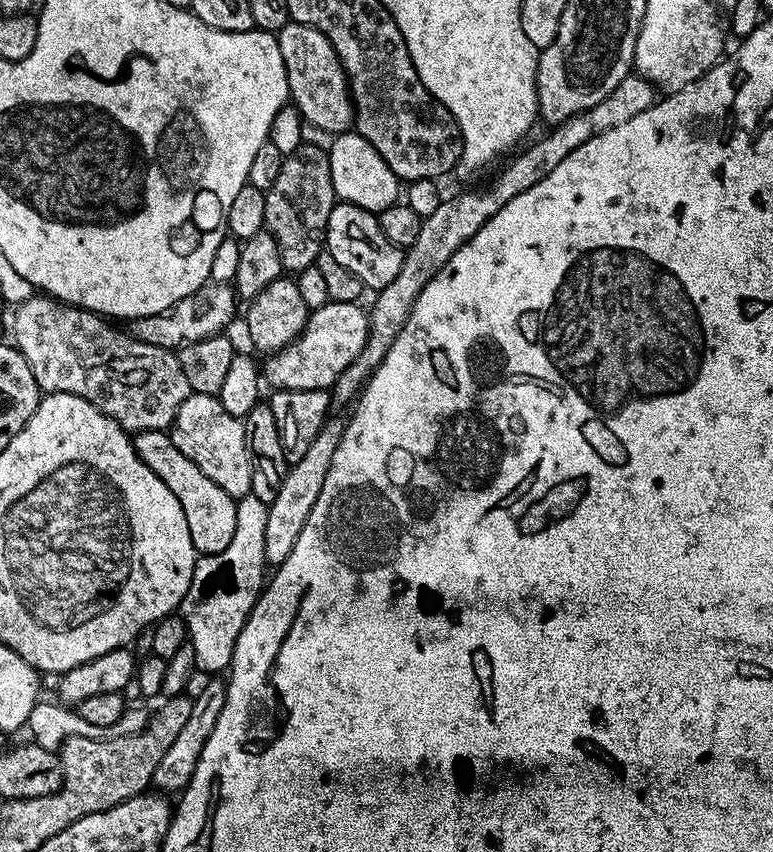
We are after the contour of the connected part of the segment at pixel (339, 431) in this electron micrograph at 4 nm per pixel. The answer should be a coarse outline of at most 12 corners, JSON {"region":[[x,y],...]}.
{"region":[[343,419],[325,420],[268,505],[264,559],[290,558],[318,494]]}

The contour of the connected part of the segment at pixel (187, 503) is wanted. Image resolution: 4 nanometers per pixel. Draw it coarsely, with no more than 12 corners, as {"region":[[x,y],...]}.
{"region":[[167,431],[137,432],[138,458],[170,486],[209,556],[226,550],[236,500]]}

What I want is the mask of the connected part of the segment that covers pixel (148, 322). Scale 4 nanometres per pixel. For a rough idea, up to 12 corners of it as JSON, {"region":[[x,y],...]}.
{"region":[[203,284],[158,314],[127,321],[150,346],[179,350],[236,316],[228,284]]}

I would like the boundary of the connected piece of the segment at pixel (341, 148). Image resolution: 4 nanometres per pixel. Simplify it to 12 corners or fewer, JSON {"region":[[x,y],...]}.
{"region":[[359,132],[327,154],[337,201],[379,214],[402,182]]}

